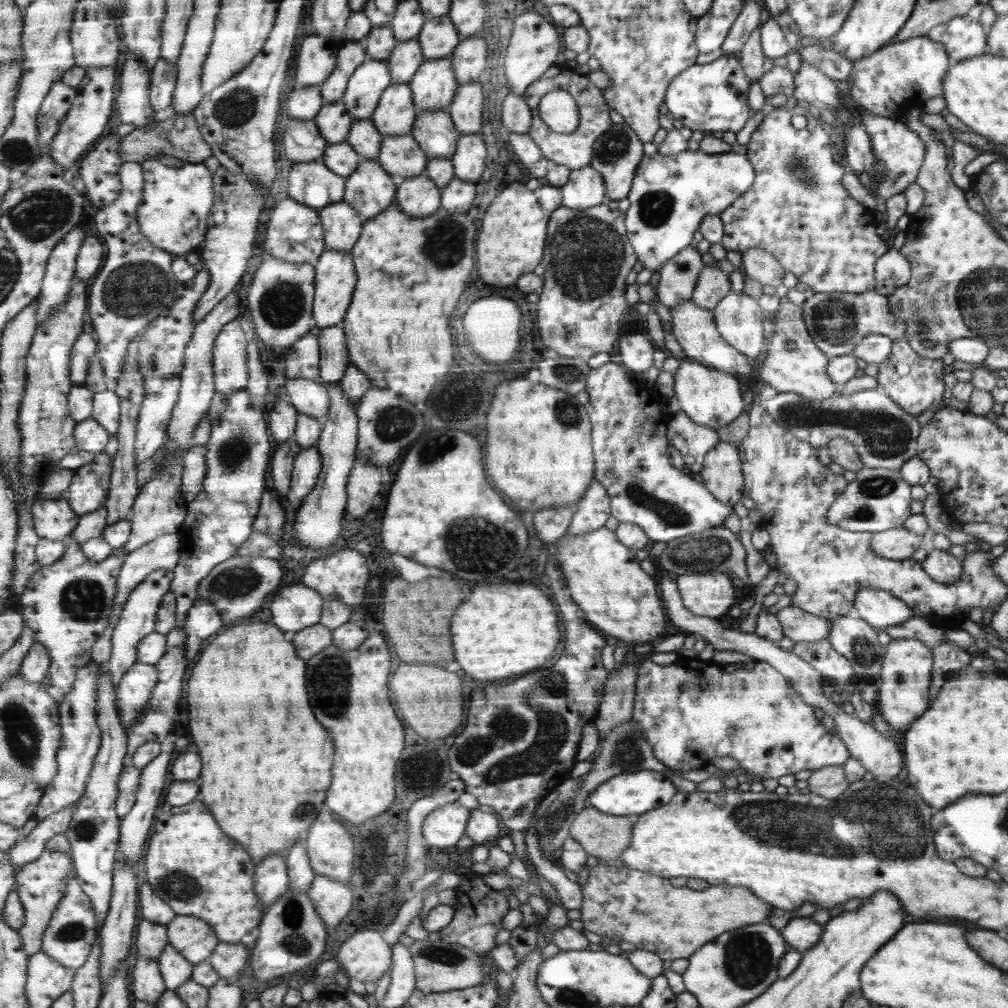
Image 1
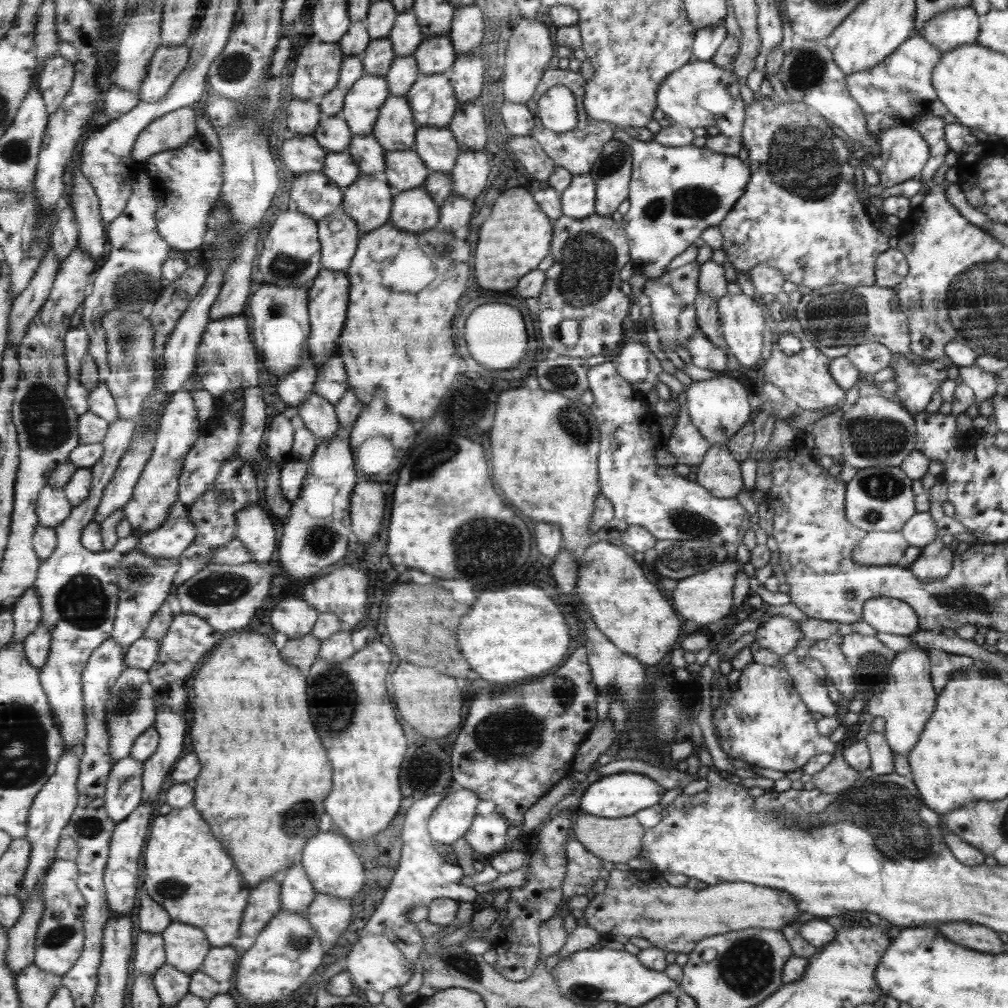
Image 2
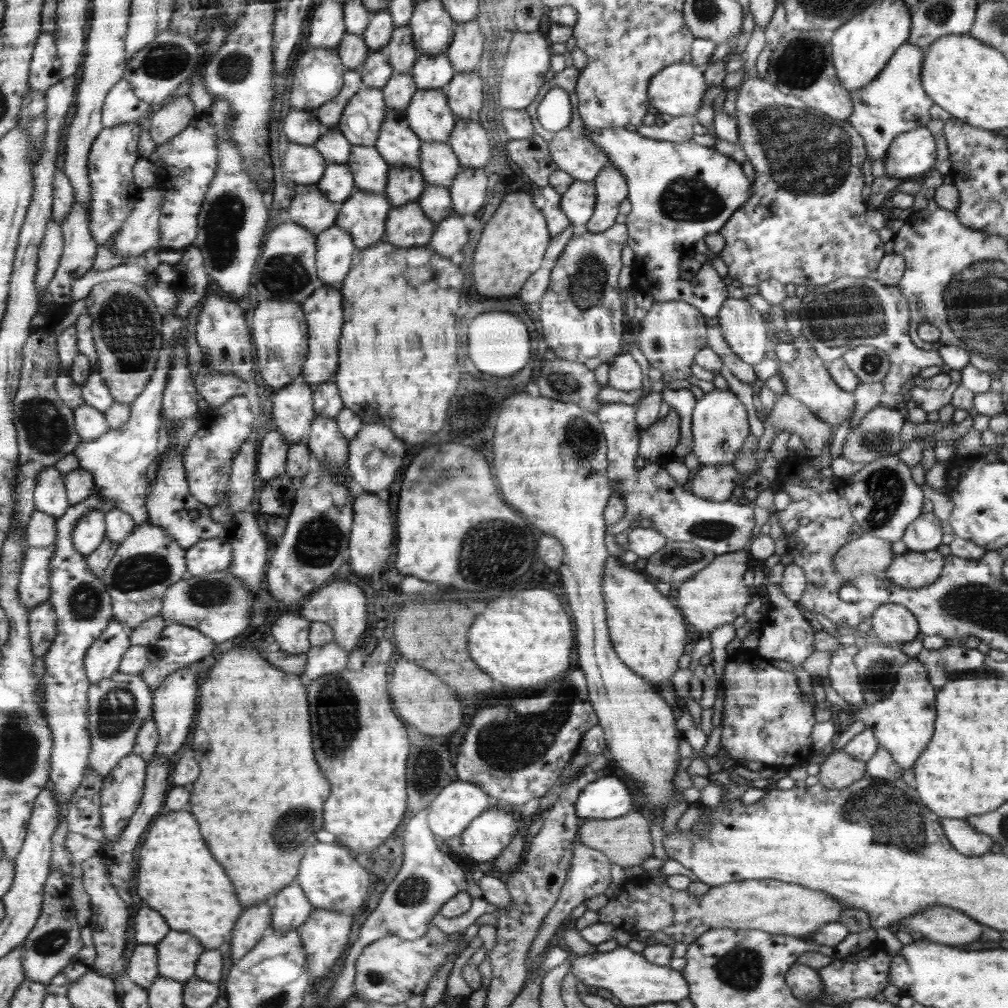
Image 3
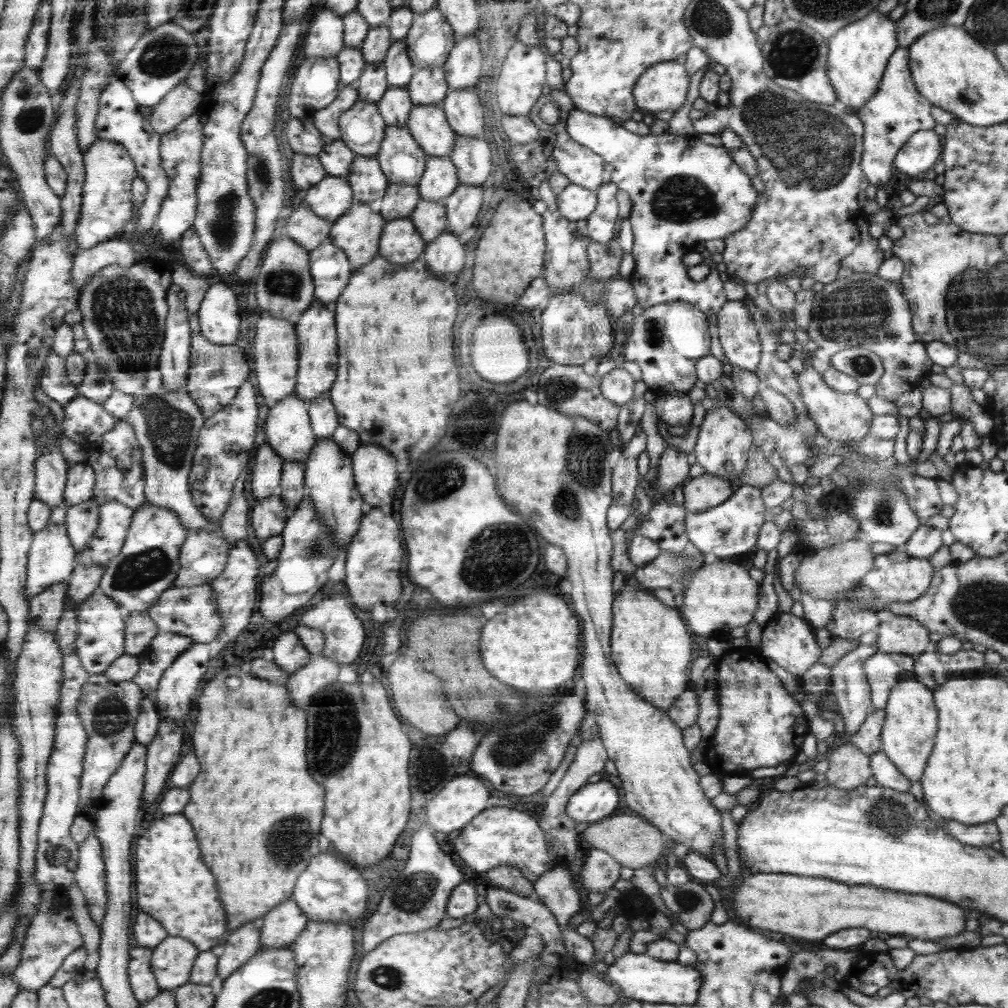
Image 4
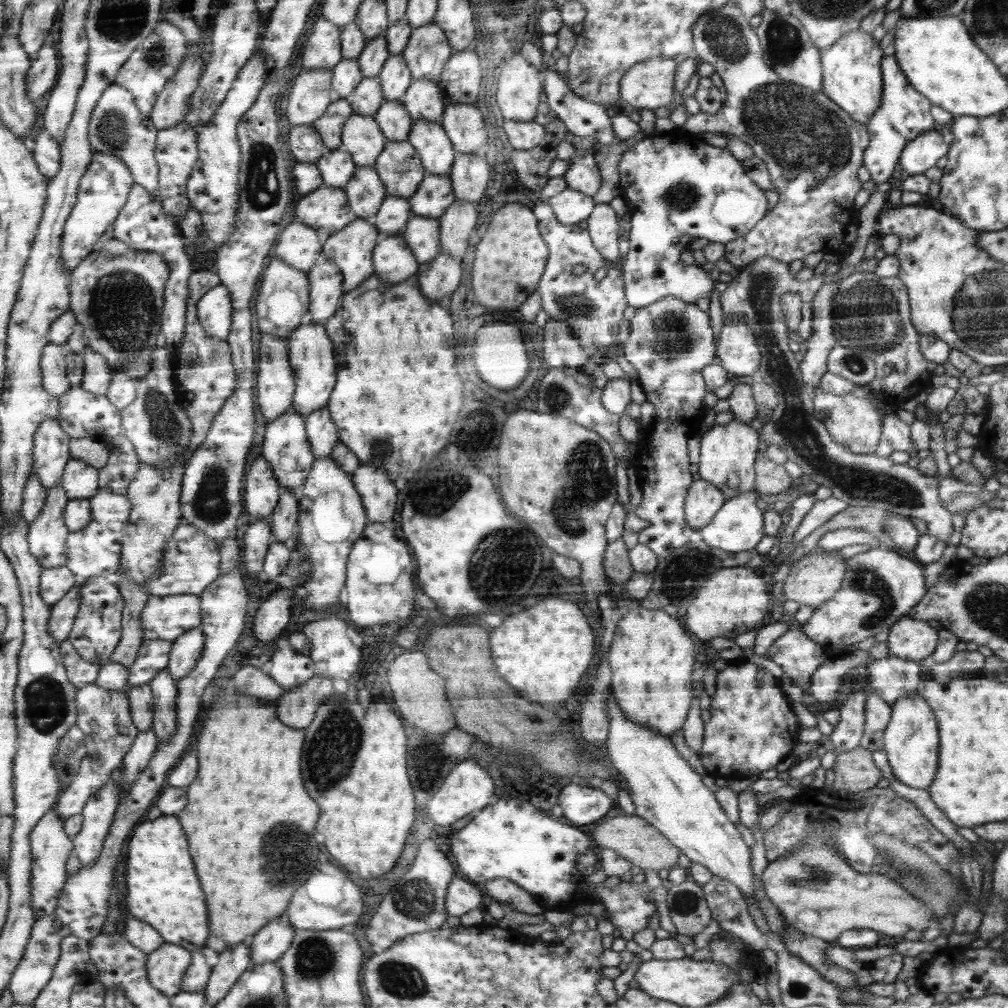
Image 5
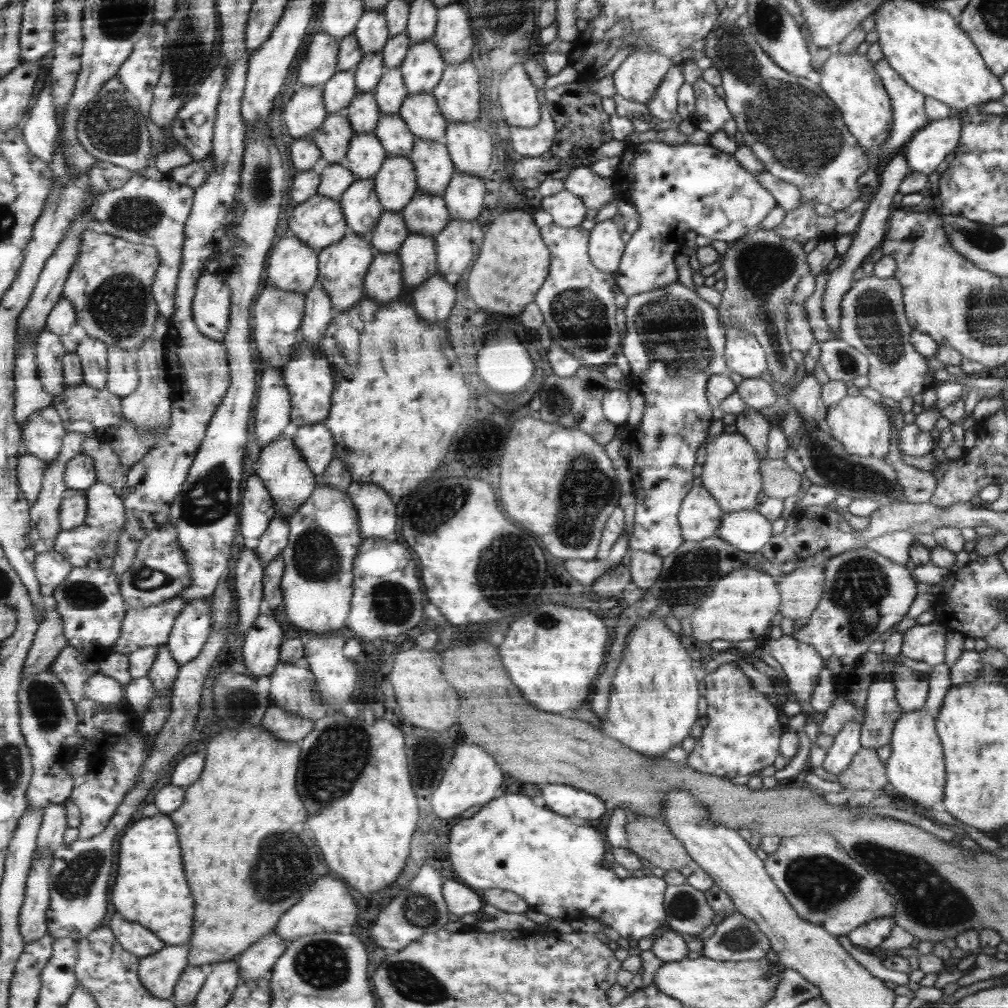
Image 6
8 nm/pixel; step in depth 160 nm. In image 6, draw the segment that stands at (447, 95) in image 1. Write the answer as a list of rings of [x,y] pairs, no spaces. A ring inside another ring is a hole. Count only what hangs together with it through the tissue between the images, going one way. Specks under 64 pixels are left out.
[[[416,138],[409,158],[416,166],[419,191],[431,192],[432,195],[446,193],[456,174],[456,166],[444,141]]]

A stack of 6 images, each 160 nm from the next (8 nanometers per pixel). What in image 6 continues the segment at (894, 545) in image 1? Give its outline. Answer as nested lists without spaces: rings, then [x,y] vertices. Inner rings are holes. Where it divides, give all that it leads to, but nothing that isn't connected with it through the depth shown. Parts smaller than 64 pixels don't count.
[[[820,565],[796,568],[783,576],[779,584],[782,592],[780,614],[798,620],[809,618],[823,598],[825,569]]]

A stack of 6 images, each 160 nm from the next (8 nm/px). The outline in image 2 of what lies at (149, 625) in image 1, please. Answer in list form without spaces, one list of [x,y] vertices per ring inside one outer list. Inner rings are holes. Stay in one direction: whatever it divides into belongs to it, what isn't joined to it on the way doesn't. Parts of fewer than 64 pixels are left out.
[[[134,549],[123,560],[119,578],[122,592],[114,638],[122,643],[126,652],[130,651],[136,641],[144,637],[151,618],[159,612],[164,601],[171,599],[170,590],[174,588],[175,578],[178,576],[180,568],[182,567],[179,565],[178,559],[152,558],[140,549]]]

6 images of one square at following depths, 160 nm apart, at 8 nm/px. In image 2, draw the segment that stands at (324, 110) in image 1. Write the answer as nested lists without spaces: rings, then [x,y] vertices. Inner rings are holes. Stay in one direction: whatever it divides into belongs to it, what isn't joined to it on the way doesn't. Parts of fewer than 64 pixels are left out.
[[[337,115],[322,116],[313,135],[327,152],[347,151],[351,144],[351,138],[354,136],[347,125],[346,119]]]

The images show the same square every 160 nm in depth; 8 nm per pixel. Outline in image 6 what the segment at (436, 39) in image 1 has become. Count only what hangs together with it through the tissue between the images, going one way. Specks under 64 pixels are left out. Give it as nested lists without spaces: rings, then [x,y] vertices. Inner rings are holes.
[[[410,93],[399,114],[415,133],[415,138],[436,142],[445,140],[450,122],[439,111],[437,100],[432,93]]]

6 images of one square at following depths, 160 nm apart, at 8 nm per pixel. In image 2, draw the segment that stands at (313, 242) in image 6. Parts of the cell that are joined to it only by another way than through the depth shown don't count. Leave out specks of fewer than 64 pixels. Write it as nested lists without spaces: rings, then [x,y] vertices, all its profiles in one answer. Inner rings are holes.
[[[348,151],[327,153],[326,164],[321,171],[332,182],[339,184],[346,192],[346,188],[355,185],[362,175],[361,168]]]

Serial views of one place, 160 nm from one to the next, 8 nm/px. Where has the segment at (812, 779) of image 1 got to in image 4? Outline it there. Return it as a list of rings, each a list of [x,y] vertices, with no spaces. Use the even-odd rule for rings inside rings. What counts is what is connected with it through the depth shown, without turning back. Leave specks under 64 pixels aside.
[[[852,743],[842,744],[828,753],[829,766],[825,772],[826,782],[841,790],[851,790],[858,786],[866,785],[866,781],[873,776],[870,768],[871,755],[864,754]]]

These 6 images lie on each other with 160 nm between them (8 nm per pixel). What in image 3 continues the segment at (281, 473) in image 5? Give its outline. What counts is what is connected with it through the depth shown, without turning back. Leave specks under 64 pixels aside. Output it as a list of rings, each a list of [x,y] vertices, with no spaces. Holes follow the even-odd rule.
[[[300,374],[290,385],[270,396],[275,426],[290,445],[306,441],[311,432],[311,424],[316,417],[313,394],[312,386]]]

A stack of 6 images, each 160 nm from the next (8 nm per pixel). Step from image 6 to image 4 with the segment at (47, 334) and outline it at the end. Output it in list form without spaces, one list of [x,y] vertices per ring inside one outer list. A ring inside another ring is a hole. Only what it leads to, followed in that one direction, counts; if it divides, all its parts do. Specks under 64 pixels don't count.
[[[56,351],[48,357],[42,374],[41,388],[50,398],[64,406],[69,405],[80,395],[79,387],[69,377],[67,358],[60,356]]]

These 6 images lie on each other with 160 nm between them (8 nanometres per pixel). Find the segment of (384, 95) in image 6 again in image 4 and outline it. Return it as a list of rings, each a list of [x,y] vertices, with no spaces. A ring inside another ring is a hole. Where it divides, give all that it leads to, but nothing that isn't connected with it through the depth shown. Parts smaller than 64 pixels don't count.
[[[405,39],[392,43],[384,57],[383,65],[386,67],[387,82],[390,86],[410,85],[416,68],[411,61]]]

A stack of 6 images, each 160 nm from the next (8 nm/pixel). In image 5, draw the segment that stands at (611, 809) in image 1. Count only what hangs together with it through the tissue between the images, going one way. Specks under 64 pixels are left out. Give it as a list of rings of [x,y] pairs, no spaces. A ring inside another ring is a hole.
[[[568,784],[558,794],[558,805],[572,824],[588,825],[612,808],[612,800],[600,788]]]

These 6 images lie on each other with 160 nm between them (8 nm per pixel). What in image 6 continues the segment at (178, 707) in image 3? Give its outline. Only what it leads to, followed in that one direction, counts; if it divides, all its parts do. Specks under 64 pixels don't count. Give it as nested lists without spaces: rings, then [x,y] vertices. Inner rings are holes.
[[[205,597],[188,601],[186,608],[179,614],[166,644],[178,666],[190,663],[203,651],[212,628],[211,610]]]

